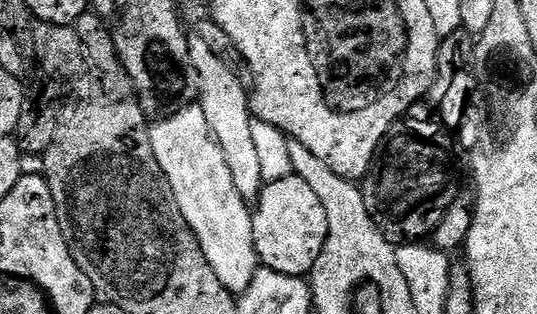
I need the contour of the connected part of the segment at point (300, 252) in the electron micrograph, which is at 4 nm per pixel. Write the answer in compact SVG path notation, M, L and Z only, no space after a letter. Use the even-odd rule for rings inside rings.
M294 175L268 181L255 201L252 217L258 261L279 274L308 277L327 242L327 210L315 190Z

